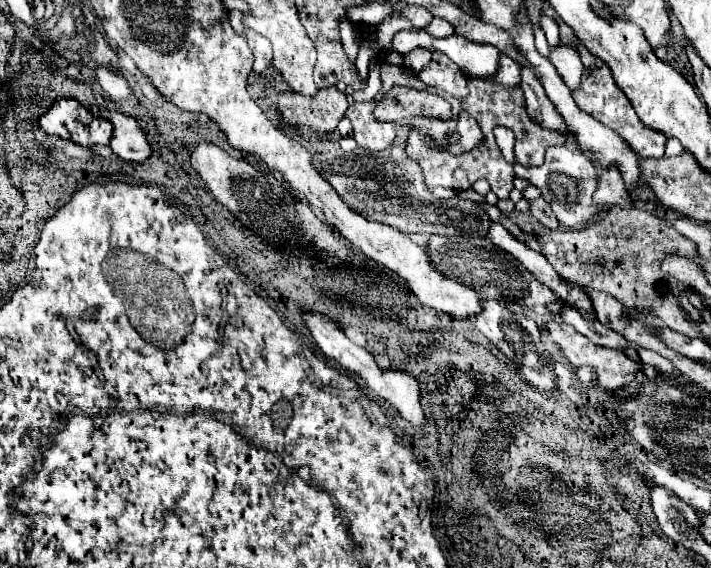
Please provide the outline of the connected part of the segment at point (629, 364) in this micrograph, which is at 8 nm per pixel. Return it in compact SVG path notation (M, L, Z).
M552 321L548 323L548 333L550 337L554 339L554 343L558 343L564 351L564 355L568 357L568 361L574 365L574 367L592 367L596 371L596 379L598 379L598 385L604 387L604 389L622 389L626 387L630 381L634 381L634 373L638 371L640 363L638 361L632 361L628 359L622 351L618 349L606 349L606 347L600 347L600 345L594 345L588 337L580 335L578 331L574 331L574 327L562 323L562 321Z

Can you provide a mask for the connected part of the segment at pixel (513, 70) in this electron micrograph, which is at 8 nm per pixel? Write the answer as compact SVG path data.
M500 53L500 61L498 61L498 69L492 77L488 77L488 81L496 83L498 85L504 85L504 87L516 87L518 81L520 81L520 73L518 73L518 65L516 61L512 61L508 55Z

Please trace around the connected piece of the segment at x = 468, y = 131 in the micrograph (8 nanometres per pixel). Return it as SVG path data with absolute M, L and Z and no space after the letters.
M468 113L460 115L456 131L458 131L458 143L446 147L446 151L452 155L460 155L464 151L470 151L478 145L478 141L482 141L482 133L478 133L478 125L472 117L468 117Z

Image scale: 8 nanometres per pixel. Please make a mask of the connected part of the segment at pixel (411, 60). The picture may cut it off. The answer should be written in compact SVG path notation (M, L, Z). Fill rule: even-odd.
M414 49L408 53L408 57L404 57L404 67L412 69L414 73L420 73L422 67L430 63L430 59L432 59L430 53L426 53L424 49Z

